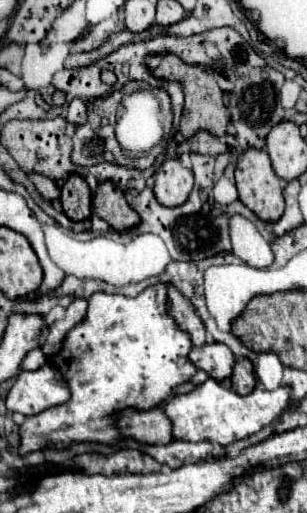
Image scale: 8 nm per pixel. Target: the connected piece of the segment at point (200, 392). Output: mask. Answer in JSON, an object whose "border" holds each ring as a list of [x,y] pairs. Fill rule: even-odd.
{"border":[[[207,379],[205,383],[197,385],[193,391],[185,395],[175,395],[171,401],[165,403],[163,411],[167,413],[175,439],[179,441],[211,441],[219,445],[229,445],[239,439],[247,439],[255,435],[259,429],[273,423],[283,409],[289,405],[289,387],[279,387],[275,391],[255,389],[249,395],[237,395],[231,389],[225,389],[215,379]]]}

